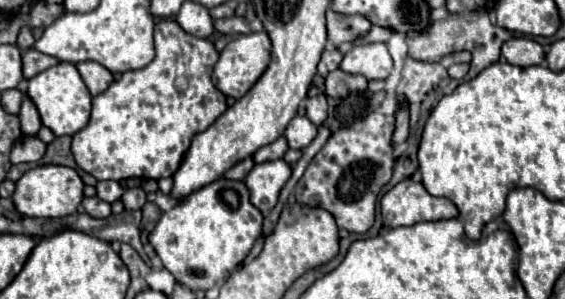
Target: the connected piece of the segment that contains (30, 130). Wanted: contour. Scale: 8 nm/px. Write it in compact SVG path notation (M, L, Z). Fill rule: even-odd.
M23 96L21 112L19 112L19 120L21 120L21 132L23 132L23 134L35 136L35 134L39 132L39 128L41 128L39 112L37 112L33 100L29 100L29 96Z

